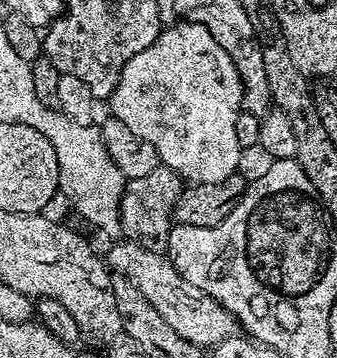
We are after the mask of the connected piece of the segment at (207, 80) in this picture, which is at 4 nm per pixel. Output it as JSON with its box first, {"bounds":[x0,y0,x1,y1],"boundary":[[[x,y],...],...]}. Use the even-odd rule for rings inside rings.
{"bounds":[109,20,243,184],"boundary":[[[179,20],[166,28],[160,29],[157,40],[153,40],[153,44],[149,44],[149,48],[145,48],[145,52],[137,52],[137,56],[133,56],[133,60],[129,60],[129,64],[125,64],[125,68],[117,80],[117,88],[109,99],[109,105],[111,105],[110,117],[121,120],[121,124],[125,124],[125,128],[129,128],[129,132],[133,132],[133,136],[153,144],[153,148],[159,153],[160,163],[168,166],[171,170],[177,171],[179,177],[188,183],[217,184],[221,180],[233,176],[240,169],[239,157],[241,157],[241,151],[237,144],[237,128],[235,125],[243,105],[243,85],[239,79],[237,68],[231,57],[225,52],[225,48],[221,48],[221,44],[217,44],[217,40],[213,40],[213,36],[200,22]]]}

